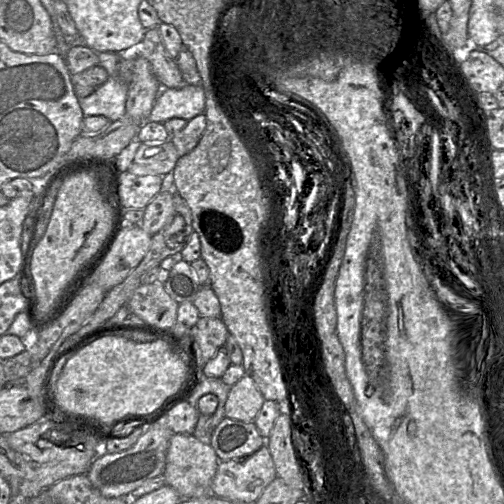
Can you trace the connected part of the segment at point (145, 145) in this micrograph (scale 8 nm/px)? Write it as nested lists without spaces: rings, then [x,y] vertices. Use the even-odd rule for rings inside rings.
[[[170,139],[167,141],[147,141],[140,144],[133,163],[150,169],[159,176],[164,176],[173,171],[179,158]]]

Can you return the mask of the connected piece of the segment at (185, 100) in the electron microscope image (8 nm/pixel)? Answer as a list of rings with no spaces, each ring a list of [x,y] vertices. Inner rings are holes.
[[[184,85],[181,88],[163,88],[147,118],[149,122],[164,123],[172,118],[190,121],[204,114],[205,92],[202,86]]]

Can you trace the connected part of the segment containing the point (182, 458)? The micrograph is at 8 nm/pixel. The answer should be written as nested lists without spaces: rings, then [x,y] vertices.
[[[173,434],[169,441],[164,469],[166,485],[174,488],[182,499],[198,498],[210,493],[219,459],[209,444],[204,444],[193,434]]]

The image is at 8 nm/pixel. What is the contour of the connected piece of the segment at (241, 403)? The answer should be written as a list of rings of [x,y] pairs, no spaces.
[[[244,374],[231,386],[224,408],[225,417],[253,423],[264,401],[254,381]]]

